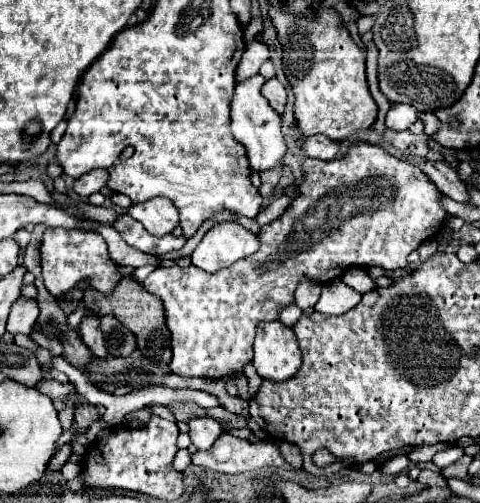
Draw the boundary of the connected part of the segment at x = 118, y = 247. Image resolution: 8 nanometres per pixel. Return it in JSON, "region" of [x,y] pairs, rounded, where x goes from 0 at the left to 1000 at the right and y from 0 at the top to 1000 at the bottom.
{"region":[[[215,445],[202,453],[202,461],[219,473],[223,489],[227,489],[227,505],[231,513],[240,513],[240,521],[248,529],[269,529],[269,533],[294,533],[294,529],[331,529],[340,525],[340,517],[331,509],[315,509],[302,501],[290,501],[285,493],[269,489],[248,461],[240,461],[231,449]]]}

